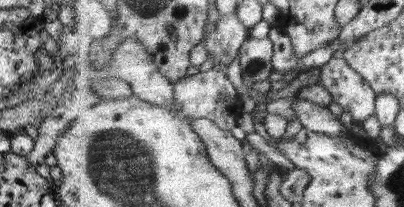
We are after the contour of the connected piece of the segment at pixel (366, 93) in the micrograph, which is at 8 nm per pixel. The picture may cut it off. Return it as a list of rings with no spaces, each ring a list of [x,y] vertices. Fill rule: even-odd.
[[[336,56],[321,67],[319,81],[332,93],[334,101],[350,113],[354,123],[376,115],[376,91],[343,56]]]

